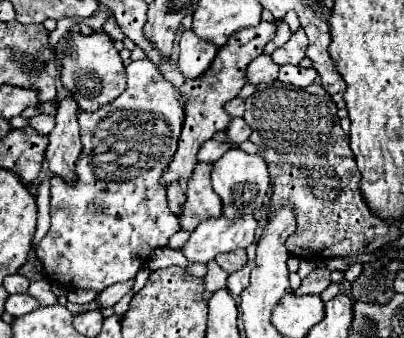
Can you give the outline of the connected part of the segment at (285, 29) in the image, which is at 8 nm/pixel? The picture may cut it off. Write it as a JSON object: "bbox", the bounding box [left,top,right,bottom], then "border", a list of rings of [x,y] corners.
{"bbox":[265,20,291,54],"border":[[[277,20],[275,24],[277,24],[277,32],[271,38],[271,42],[265,46],[265,54],[273,54],[273,50],[281,48],[291,38],[291,30],[289,30],[289,26],[287,26],[285,20]]]}

